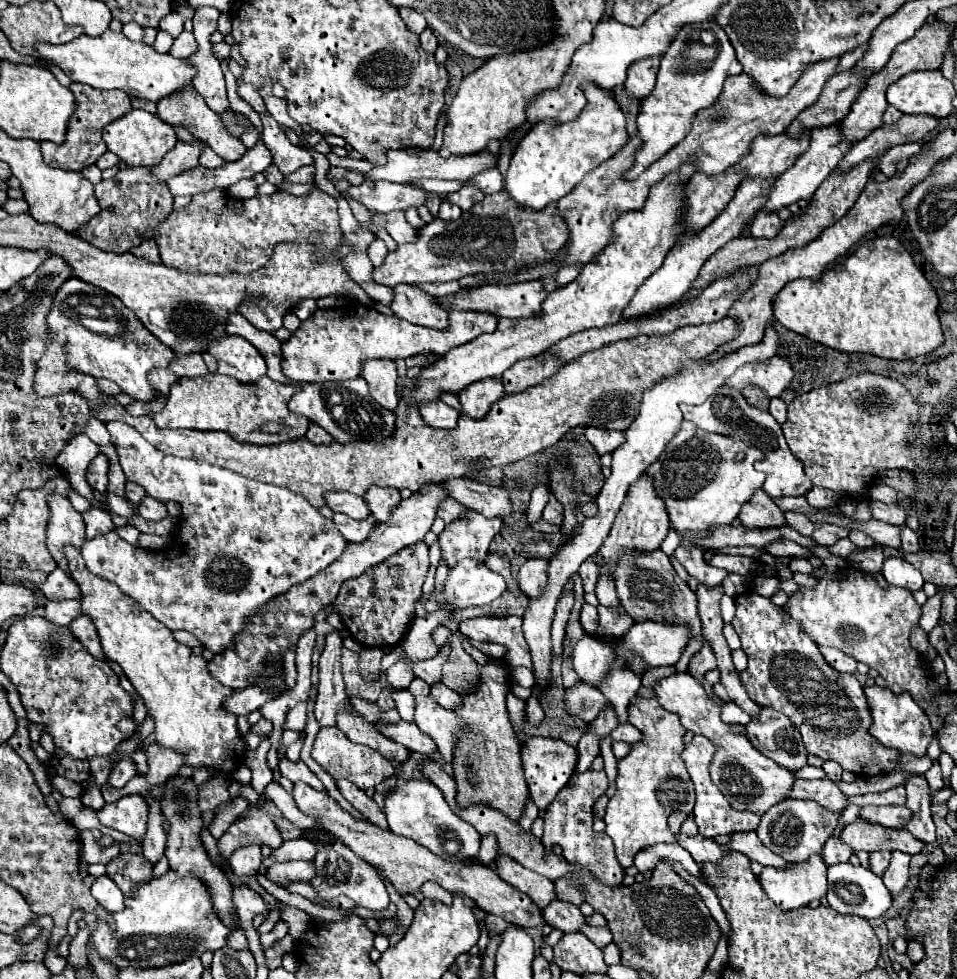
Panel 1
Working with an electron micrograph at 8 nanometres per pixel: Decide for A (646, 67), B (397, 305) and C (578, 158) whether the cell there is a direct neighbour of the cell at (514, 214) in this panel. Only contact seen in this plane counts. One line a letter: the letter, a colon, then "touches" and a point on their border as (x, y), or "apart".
A: apart
B: touches (401, 283)
C: touches (526, 207)

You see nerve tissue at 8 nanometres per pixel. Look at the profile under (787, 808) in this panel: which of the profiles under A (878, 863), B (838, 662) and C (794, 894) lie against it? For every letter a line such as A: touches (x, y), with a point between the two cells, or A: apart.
A: apart
B: apart
C: touches (805, 860)

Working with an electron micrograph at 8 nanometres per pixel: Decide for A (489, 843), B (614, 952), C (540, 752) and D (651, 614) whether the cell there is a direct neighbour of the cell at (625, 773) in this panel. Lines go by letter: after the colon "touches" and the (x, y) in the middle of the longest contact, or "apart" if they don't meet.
A: apart
B: apart
C: apart
D: apart

